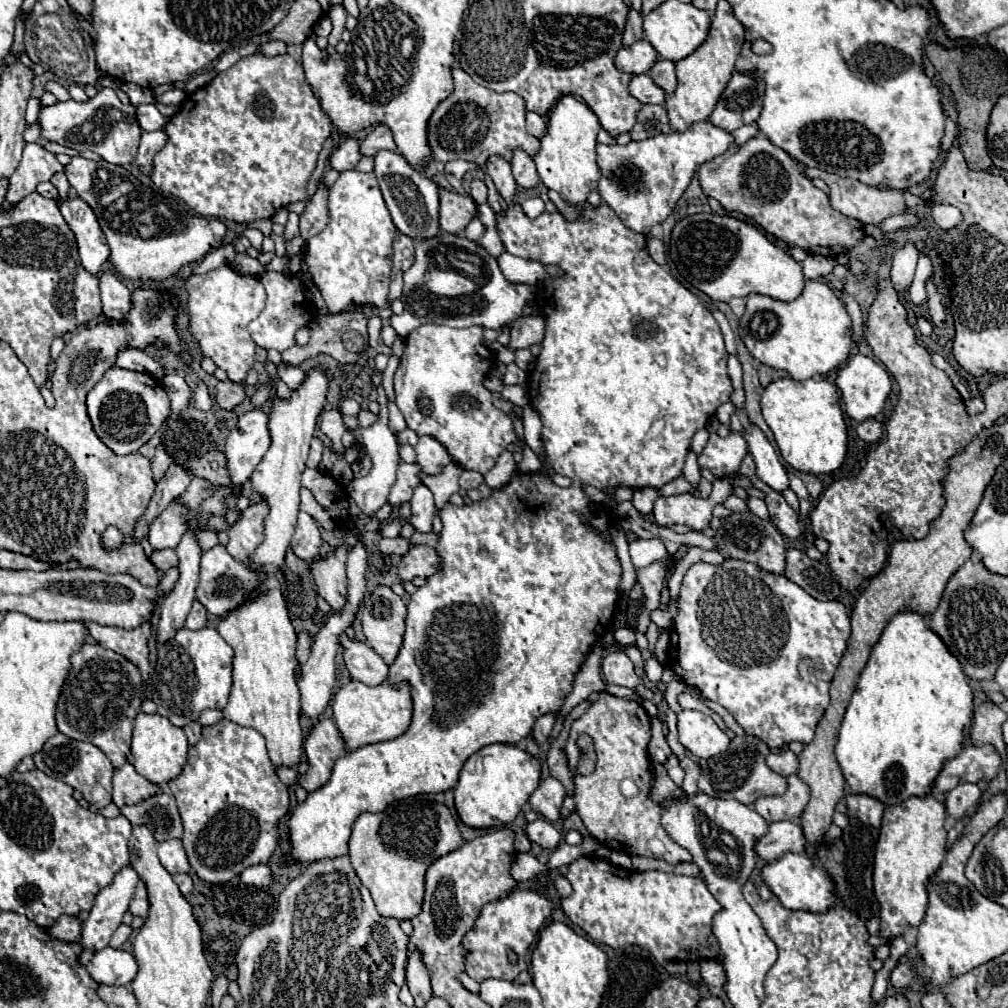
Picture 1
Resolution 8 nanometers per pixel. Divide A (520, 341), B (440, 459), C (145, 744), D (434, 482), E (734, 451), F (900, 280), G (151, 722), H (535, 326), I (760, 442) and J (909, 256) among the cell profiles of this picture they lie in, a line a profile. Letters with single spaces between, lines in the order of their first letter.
A H
B
C G
D
E
F J
I

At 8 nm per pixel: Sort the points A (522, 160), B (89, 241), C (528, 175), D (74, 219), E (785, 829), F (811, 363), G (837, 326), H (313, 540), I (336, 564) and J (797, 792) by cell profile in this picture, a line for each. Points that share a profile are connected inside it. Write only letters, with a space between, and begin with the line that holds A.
A C
B D
E
F G
H
I
J

